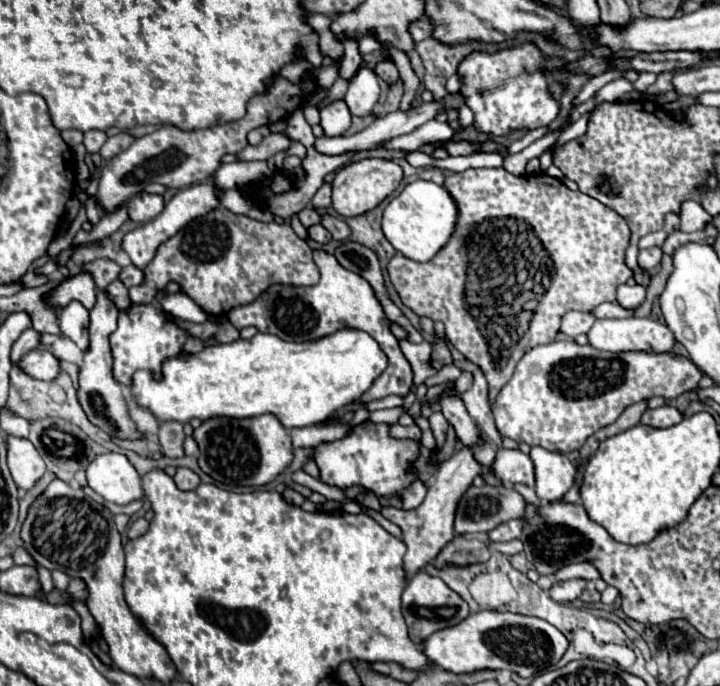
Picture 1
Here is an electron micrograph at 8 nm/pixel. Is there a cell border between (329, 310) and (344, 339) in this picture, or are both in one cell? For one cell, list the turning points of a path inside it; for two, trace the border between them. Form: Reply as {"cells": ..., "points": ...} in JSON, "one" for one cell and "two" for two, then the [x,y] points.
{"cells":"two","points":[[301,342],[317,341],[325,336],[333,335],[339,330],[350,328],[367,332],[381,347],[382,351]]}

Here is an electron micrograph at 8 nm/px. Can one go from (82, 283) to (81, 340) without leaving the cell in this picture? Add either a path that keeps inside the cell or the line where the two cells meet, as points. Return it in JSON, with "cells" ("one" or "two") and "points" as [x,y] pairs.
{"cells":"two","points":[[57,310],[60,307],[69,304],[70,301],[78,300],[79,302],[84,303],[85,307],[88,308],[88,311],[90,312]]}

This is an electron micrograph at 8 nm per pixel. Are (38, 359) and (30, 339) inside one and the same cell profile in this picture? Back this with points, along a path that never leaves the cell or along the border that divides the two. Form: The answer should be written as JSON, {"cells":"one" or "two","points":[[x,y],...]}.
{"cells":"two","points":[[14,364],[17,360],[20,360],[27,352],[29,352],[29,350],[41,348]]}

